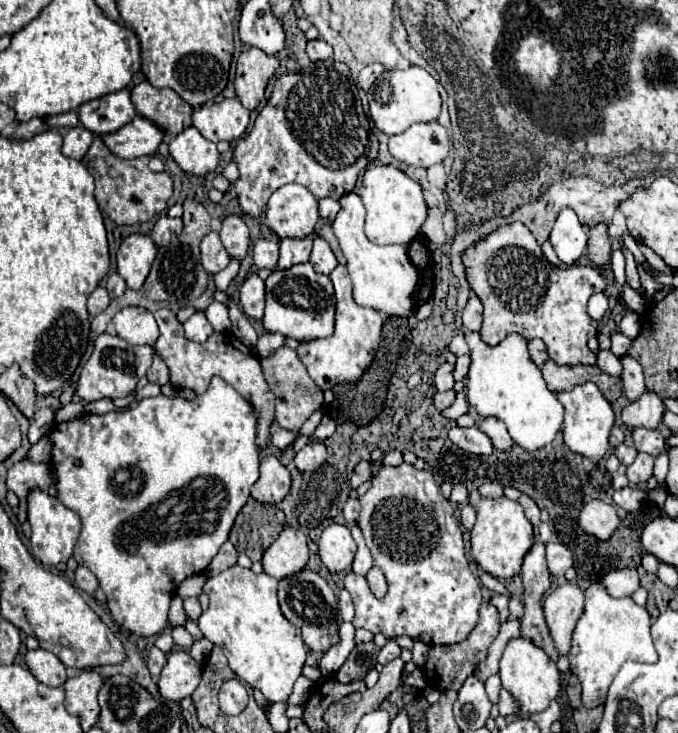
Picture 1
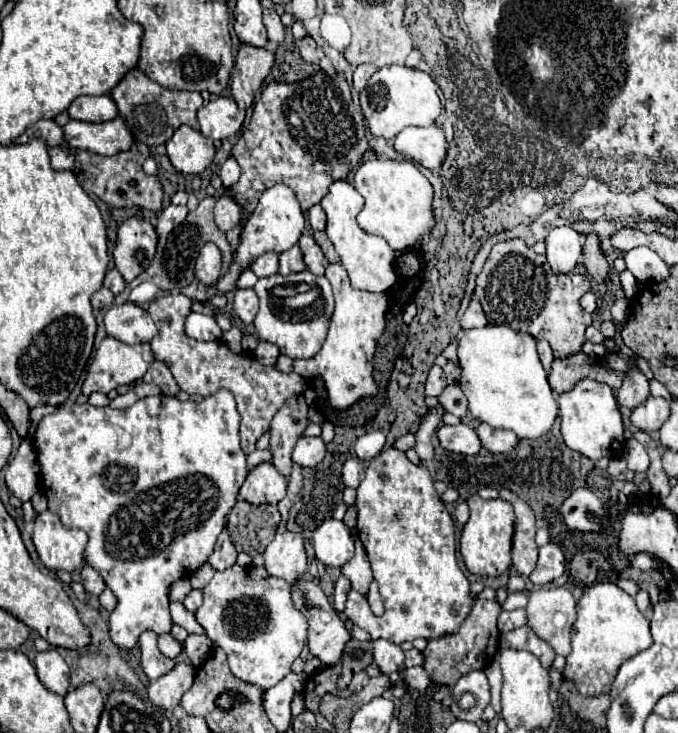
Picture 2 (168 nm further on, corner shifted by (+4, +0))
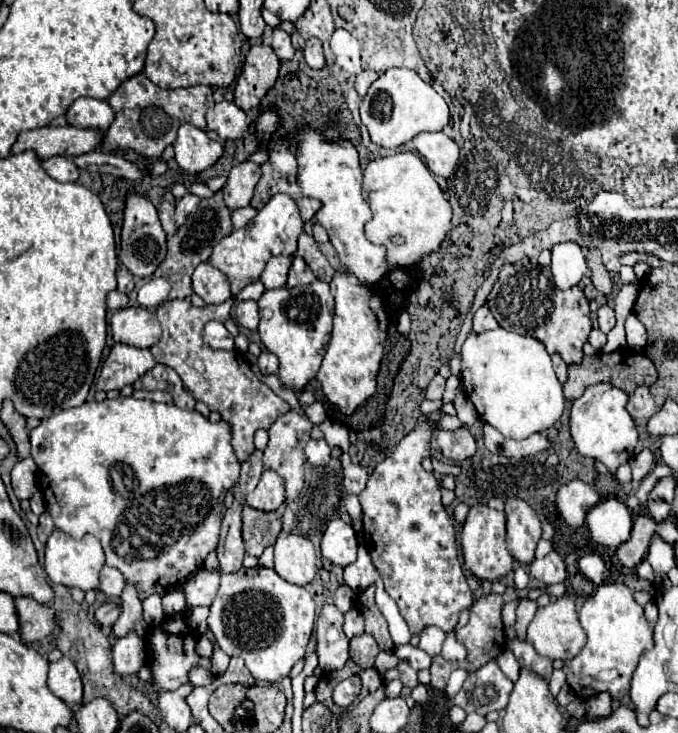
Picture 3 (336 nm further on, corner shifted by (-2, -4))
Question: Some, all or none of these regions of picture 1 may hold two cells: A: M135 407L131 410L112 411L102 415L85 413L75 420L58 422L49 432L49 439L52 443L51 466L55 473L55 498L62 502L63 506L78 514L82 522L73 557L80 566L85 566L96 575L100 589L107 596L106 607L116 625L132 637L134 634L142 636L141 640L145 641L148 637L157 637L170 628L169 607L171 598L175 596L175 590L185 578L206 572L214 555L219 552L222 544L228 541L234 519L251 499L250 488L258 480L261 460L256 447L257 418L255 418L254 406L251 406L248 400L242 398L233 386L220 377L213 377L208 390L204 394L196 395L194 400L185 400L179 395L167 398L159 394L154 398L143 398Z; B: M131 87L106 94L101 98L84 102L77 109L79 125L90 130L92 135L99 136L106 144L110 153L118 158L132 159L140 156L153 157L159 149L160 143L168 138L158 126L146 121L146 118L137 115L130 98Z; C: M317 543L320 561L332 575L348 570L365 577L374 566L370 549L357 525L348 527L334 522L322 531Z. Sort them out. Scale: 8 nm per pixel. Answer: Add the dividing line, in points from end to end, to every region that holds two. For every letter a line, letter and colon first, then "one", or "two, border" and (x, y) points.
A: one
B: two, border (136, 114), (130, 121), (127, 121), (119, 128), (99, 136)
C: two, border (349, 527), (348, 529), (356, 545), (354, 557), (351, 561), (351, 570)

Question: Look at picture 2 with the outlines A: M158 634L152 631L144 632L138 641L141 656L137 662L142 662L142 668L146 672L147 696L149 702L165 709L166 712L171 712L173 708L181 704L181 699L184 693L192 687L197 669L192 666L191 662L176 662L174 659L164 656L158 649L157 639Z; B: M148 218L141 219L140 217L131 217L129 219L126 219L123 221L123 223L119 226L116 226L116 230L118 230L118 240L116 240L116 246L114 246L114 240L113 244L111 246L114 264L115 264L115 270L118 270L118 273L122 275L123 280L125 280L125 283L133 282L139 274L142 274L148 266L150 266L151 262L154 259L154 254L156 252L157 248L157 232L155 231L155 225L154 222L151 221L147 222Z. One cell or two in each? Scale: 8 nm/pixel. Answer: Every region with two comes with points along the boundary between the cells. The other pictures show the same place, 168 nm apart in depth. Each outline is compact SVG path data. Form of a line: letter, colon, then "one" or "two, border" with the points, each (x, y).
A: two, border (175, 663), (168, 672), (155, 680), (148, 681)
B: one

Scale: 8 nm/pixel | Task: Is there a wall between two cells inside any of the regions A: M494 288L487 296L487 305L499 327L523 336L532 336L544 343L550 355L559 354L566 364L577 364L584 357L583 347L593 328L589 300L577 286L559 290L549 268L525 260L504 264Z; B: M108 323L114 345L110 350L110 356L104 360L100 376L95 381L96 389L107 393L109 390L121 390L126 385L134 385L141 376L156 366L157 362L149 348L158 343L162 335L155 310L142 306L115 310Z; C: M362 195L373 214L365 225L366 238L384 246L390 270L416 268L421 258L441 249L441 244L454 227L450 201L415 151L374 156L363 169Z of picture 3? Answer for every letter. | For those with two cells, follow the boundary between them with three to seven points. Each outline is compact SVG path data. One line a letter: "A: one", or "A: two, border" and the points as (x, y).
A: one
B: two, border (114, 343), (128, 343), (136, 347), (148, 349)
C: one

